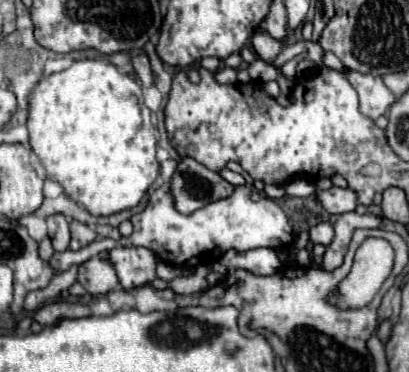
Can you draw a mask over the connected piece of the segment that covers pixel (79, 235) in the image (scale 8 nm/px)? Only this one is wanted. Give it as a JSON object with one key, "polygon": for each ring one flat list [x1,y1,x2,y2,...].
{"polygon":[[78,220,70,222,70,234,72,234,70,250,80,250,80,248,92,244,94,240,98,240,98,234,92,228,88,228,86,224,78,222]]}

